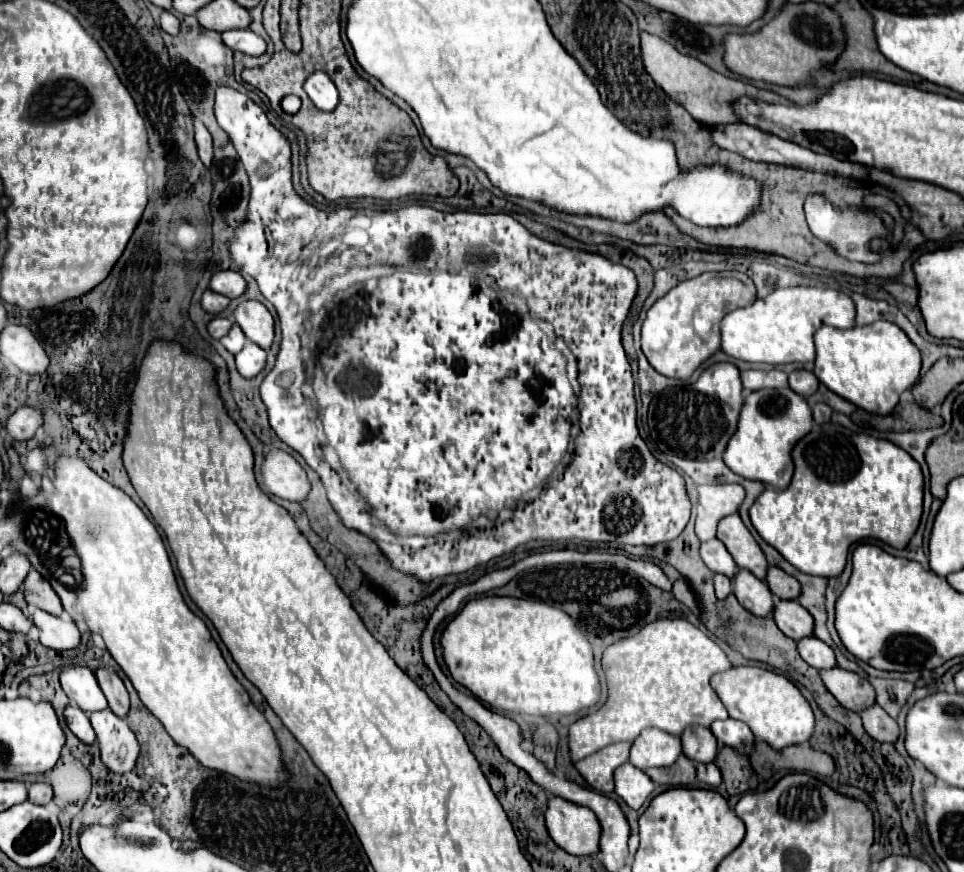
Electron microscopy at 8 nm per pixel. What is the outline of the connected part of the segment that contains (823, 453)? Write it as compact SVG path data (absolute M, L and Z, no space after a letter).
M826 422L822 424L820 428L814 428L810 434L806 434L792 450L792 458L794 458L794 466L796 466L796 472L794 472L794 478L790 482L790 486L782 492L782 490L764 490L754 506L750 508L750 518L752 518L752 526L756 528L756 532L770 544L774 546L794 568L798 568L800 572L806 572L806 574L816 574L816 576L824 576L824 578L832 578L832 576L840 576L844 566L846 566L846 554L848 554L848 548L858 542L858 540L864 540L864 538L876 538L876 540L882 540L894 548L906 548L910 538L914 536L914 532L918 530L918 524L920 524L920 518L922 518L922 496L924 496L924 476L922 476L922 470L920 470L920 464L916 464L916 460L912 460L912 456L908 456L908 452L904 452L902 448L898 448L896 444L888 442L888 440L878 440L878 438L872 438L868 434L856 434L844 426L838 426L838 424L832 424L832 422Z

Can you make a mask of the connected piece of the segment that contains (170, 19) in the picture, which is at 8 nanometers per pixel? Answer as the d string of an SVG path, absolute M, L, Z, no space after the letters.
M164 12L162 14L160 24L162 24L162 30L166 30L172 36L176 36L176 32L180 32L180 20L176 16L172 16L170 12Z

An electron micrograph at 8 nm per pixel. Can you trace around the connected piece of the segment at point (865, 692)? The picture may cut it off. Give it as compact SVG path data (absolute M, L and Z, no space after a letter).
M832 668L832 670L820 670L820 676L826 688L834 694L834 698L844 708L852 712L860 712L876 704L876 692L872 684L860 678L858 674L842 670L842 668Z

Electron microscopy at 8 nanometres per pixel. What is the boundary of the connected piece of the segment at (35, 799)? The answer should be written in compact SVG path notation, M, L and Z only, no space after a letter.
M42 782L30 784L30 788L28 788L28 800L32 804L40 804L40 806L50 804L52 802L52 788L50 788L50 784L42 784Z

